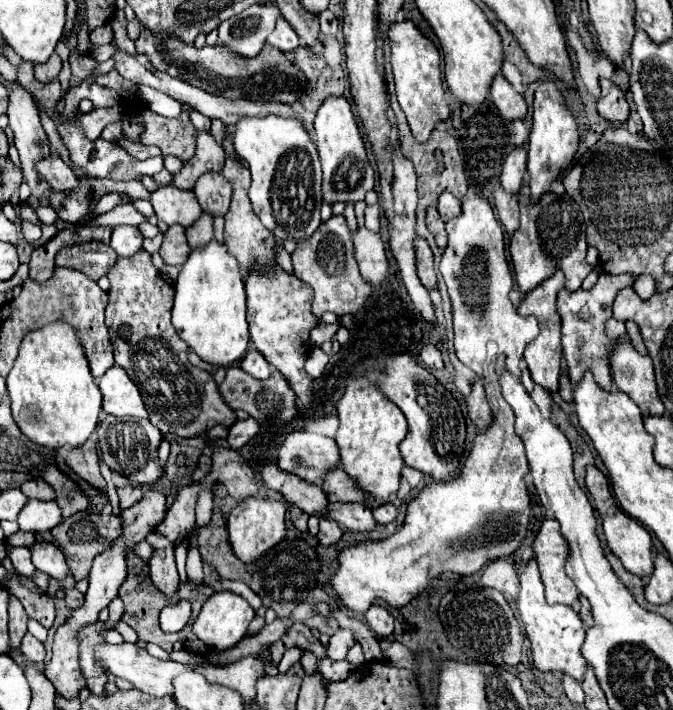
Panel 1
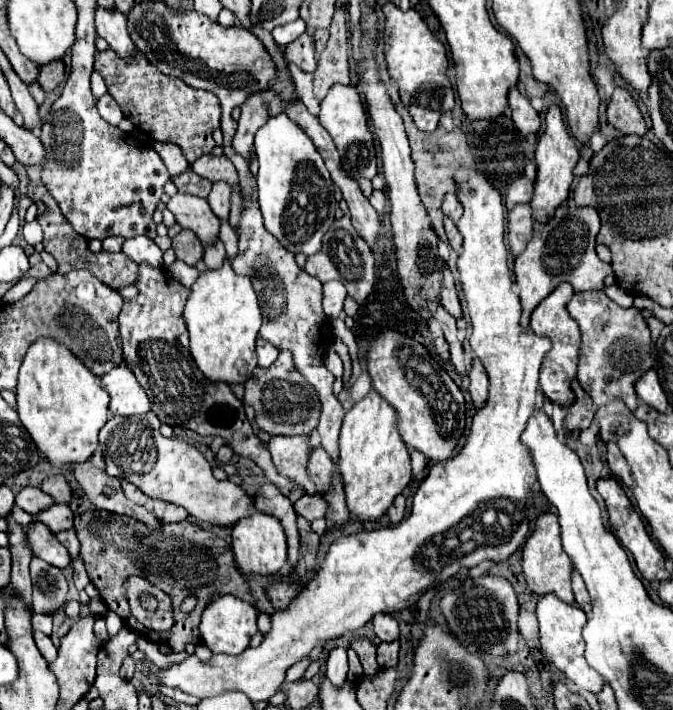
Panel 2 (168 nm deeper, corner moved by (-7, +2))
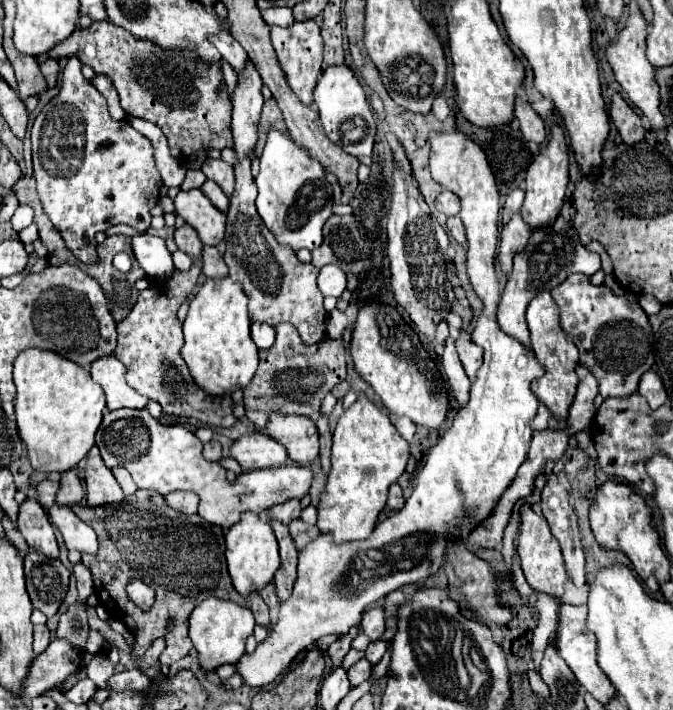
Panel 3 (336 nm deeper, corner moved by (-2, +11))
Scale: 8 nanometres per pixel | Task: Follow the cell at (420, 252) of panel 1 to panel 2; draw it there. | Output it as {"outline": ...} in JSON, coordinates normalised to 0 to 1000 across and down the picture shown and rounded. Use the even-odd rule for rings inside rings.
{"outline":[[[658,375],[655,380],[658,386],[658,397],[655,397],[655,417],[652,417],[652,425],[655,431],[676,448],[685,445],[685,428],[682,428],[682,420],[679,420],[679,408],[676,408],[676,397],[673,397],[673,389],[667,383],[664,375]]]}

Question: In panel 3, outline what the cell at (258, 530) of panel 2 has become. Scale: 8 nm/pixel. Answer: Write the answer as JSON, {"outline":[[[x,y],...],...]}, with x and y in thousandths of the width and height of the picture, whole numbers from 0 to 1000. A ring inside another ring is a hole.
{"outline":[[[363,723],[357,734],[342,742],[342,748],[336,751],[336,790],[345,824],[357,838],[371,838],[377,832],[386,832],[404,818],[410,801],[416,799],[416,785],[413,785],[410,756],[392,725]]]}

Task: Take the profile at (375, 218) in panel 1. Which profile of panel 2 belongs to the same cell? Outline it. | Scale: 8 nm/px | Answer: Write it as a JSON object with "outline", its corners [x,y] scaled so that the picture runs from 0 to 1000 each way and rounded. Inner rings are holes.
{"outline":[[[554,270],[551,273],[551,279],[548,279],[548,285],[551,285],[551,290],[560,296],[560,301],[563,304],[569,304],[572,301],[572,290],[575,290],[575,279],[572,279],[572,273],[569,270]]]}

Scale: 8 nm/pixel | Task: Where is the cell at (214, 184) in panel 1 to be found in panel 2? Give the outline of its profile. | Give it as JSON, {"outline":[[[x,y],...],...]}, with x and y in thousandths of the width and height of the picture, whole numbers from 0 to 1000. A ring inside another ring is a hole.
{"outline":[[[319,256],[311,276],[308,276],[314,296],[325,307],[340,307],[340,282],[343,282],[343,262],[337,256]]]}

